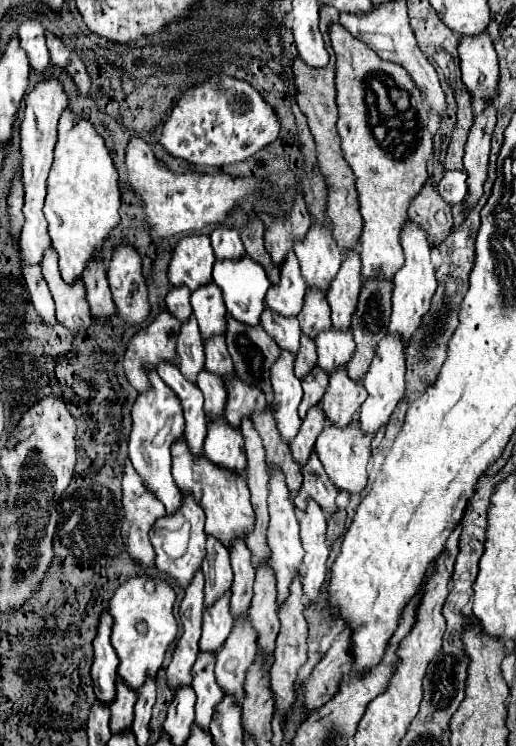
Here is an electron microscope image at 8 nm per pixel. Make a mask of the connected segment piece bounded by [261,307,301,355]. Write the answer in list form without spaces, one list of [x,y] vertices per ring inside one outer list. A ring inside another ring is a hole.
[[[265,307],[263,315],[261,315],[261,325],[275,339],[275,343],[281,349],[285,349],[285,351],[289,351],[293,355],[299,353],[301,329],[299,329],[297,317],[281,317],[275,311]]]

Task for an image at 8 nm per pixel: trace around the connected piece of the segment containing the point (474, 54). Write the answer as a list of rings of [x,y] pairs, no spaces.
[[[489,33],[461,37],[459,59],[463,85],[471,93],[475,105],[495,103],[499,97],[499,61]]]

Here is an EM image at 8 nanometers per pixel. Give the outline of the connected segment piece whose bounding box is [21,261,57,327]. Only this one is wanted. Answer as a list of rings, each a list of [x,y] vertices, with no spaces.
[[[21,261],[21,267],[23,267],[23,277],[25,277],[27,289],[31,293],[31,301],[35,305],[39,321],[45,321],[47,327],[53,327],[57,323],[57,319],[55,319],[55,303],[53,303],[53,297],[49,293],[47,283],[43,281],[41,269],[39,267],[27,267],[23,261]]]

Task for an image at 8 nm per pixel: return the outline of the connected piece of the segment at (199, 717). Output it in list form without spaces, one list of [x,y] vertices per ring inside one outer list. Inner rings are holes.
[[[199,653],[191,673],[193,673],[193,691],[197,695],[195,705],[195,723],[201,729],[209,729],[211,717],[215,713],[215,707],[223,699],[223,691],[219,689],[215,675],[213,675],[215,655],[213,653]]]

